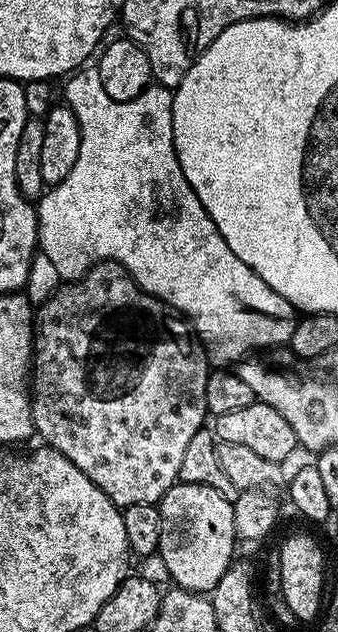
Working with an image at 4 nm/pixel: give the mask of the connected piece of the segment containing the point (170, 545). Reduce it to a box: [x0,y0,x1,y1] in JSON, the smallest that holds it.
[157,482,237,593]

